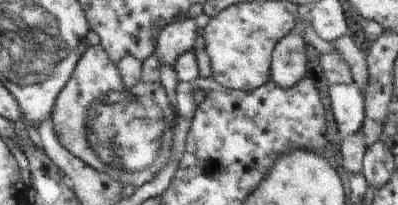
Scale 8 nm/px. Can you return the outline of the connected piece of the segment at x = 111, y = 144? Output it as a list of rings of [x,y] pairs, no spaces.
[[[97,44],[87,46],[73,80],[69,80],[69,88],[57,96],[53,128],[59,142],[95,172],[109,176],[121,186],[139,188],[169,164],[177,116],[161,84],[139,82],[125,88],[117,66]]]

